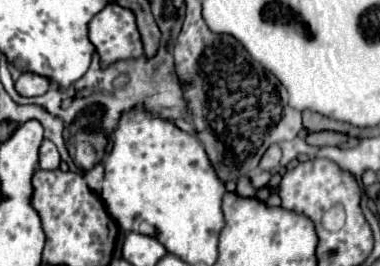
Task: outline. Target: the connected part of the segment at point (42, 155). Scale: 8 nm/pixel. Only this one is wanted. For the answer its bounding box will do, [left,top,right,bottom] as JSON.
[39,139,61,169]

